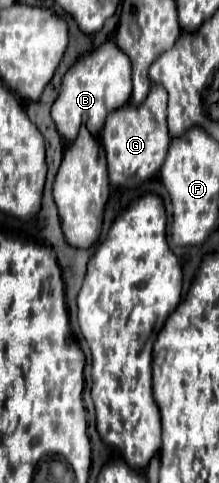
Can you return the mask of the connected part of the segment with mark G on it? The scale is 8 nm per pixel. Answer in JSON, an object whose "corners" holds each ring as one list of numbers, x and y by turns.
{"corners":[[152,85,142,105,126,105,120,111,112,111,112,115,108,115,106,125,100,133,100,141,106,151,108,175,114,187,134,189,158,175,170,145,170,135,166,127,166,99,168,93,164,91,164,87]]}

